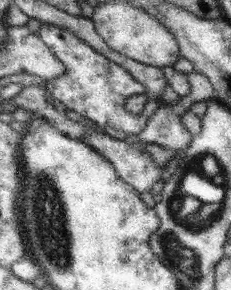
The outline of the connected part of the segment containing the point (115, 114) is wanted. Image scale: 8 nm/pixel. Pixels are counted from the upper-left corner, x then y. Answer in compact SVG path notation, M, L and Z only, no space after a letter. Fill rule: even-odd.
M41 23L36 33L65 68L60 76L45 81L45 91L50 93L53 100L58 100L66 110L75 111L92 124L108 126L122 131L126 136L138 135L142 131L148 122L148 117L158 108L156 100L148 99L140 114L130 114L124 110L127 98L146 94L142 84L136 82L121 66L96 52L65 28Z

